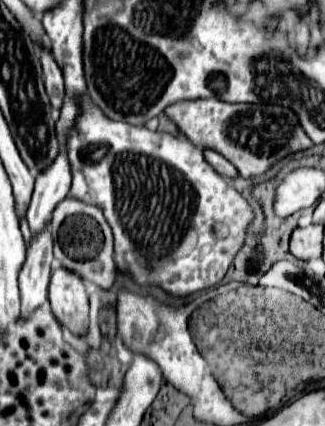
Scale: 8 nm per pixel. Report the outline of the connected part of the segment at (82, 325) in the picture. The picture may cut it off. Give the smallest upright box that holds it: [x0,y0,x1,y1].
[50,269,88,335]

